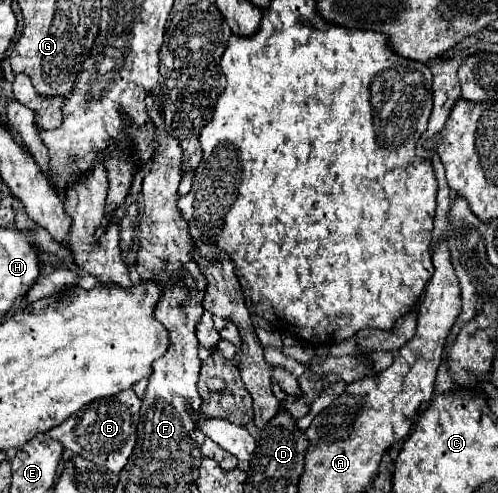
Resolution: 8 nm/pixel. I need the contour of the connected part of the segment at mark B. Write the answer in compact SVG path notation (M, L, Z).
M126 389L118 395L96 399L66 419L62 425L48 431L52 439L58 439L62 447L74 455L90 459L98 465L104 465L110 471L122 471L134 445L136 445L136 427L138 427L140 399L134 389Z

